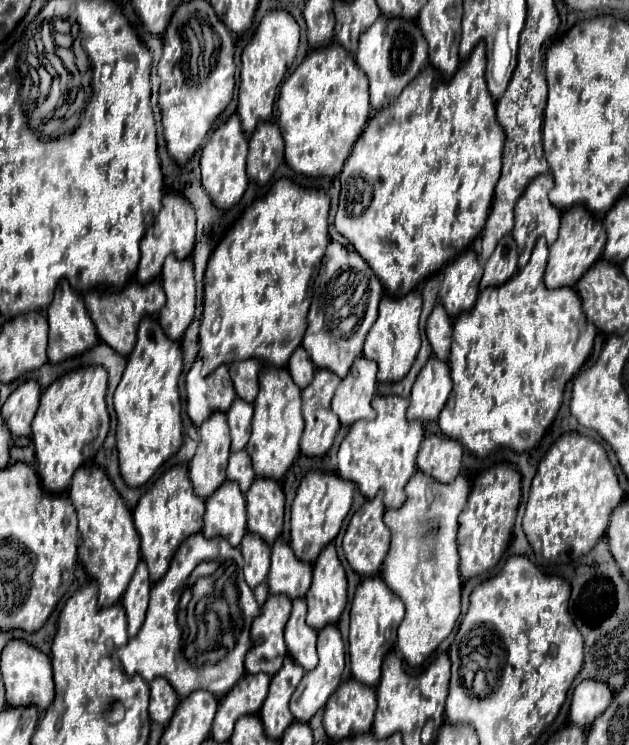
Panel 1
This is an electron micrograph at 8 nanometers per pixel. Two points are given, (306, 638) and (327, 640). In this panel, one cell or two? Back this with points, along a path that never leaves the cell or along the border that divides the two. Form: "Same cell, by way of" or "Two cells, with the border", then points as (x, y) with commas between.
Two cells, with the border (305, 671), (310, 671), (312, 670), (312, 668), (315, 668), (318, 665), (318, 631)

